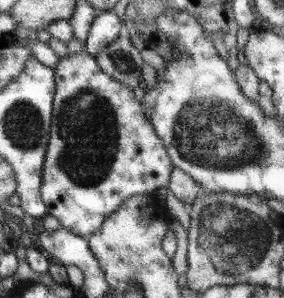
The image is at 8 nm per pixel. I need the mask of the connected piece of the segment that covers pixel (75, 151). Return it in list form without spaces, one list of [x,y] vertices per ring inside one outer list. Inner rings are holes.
[[[85,49],[64,56],[56,64],[55,71],[57,91],[50,140],[42,169],[42,200],[47,214],[54,215],[62,227],[88,238],[100,230],[105,220],[121,208],[126,199],[146,193],[154,194],[157,189],[166,187],[173,174],[172,162],[161,137],[156,136],[151,120],[146,120],[143,102],[134,96],[130,87],[105,74],[97,60]]]

